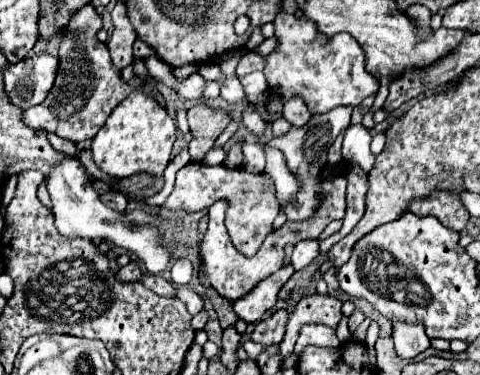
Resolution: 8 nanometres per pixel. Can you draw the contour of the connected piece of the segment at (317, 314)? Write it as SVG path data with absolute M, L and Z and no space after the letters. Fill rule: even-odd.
M312 290L307 291L305 299L301 299L289 315L287 333L285 333L285 339L279 347L279 355L289 357L293 353L301 325L321 323L321 325L327 325L331 329L337 329L341 317L343 317L343 313L341 313L339 299L329 297L329 295L319 295Z

